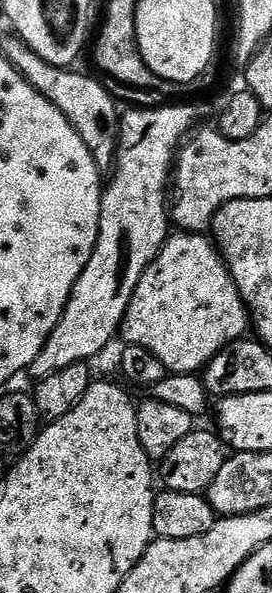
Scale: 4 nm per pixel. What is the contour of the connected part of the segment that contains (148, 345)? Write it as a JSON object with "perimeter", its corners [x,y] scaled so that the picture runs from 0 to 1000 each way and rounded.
{"perimeter":[[[658,390],[647,395],[647,400],[643,395],[618,398],[599,422],[555,438],[518,464],[452,533],[445,568],[456,568],[467,582],[533,585],[533,592],[577,599],[618,631],[728,631],[757,624],[761,614],[831,582],[857,580],[904,563],[893,560],[915,555],[915,530],[787,405],[746,393]]]}

